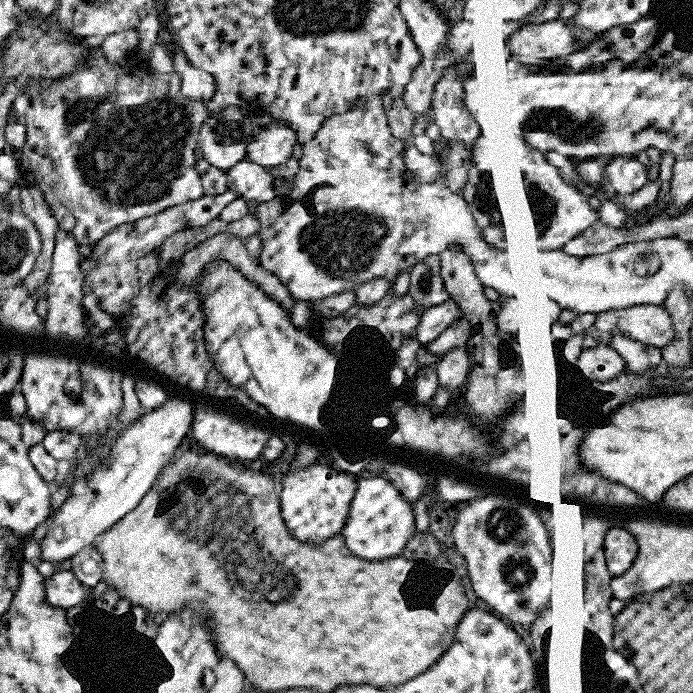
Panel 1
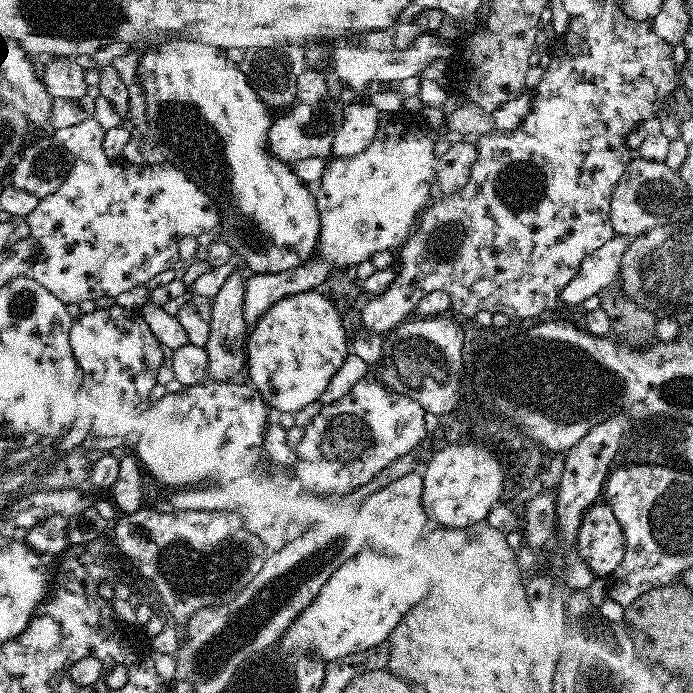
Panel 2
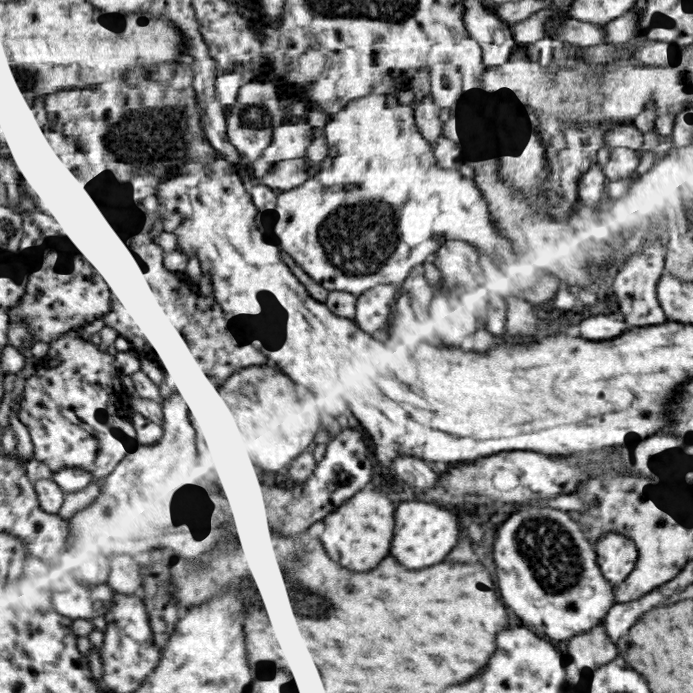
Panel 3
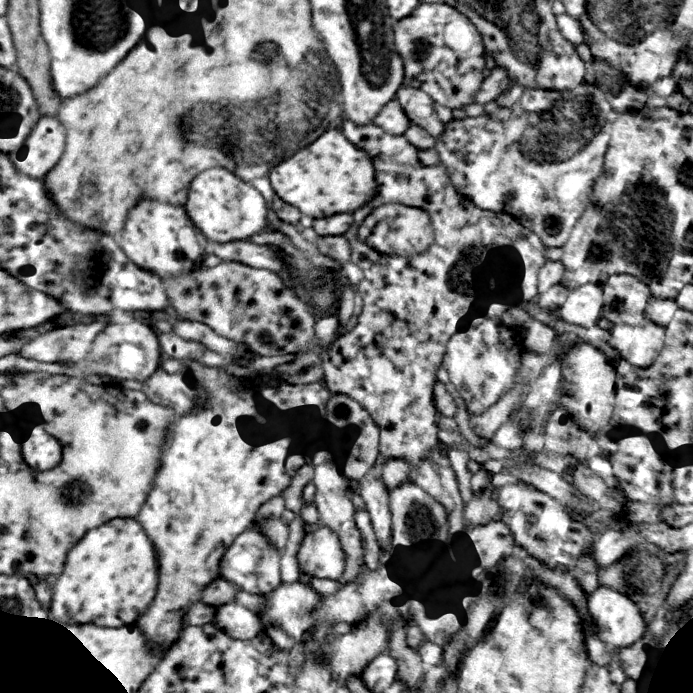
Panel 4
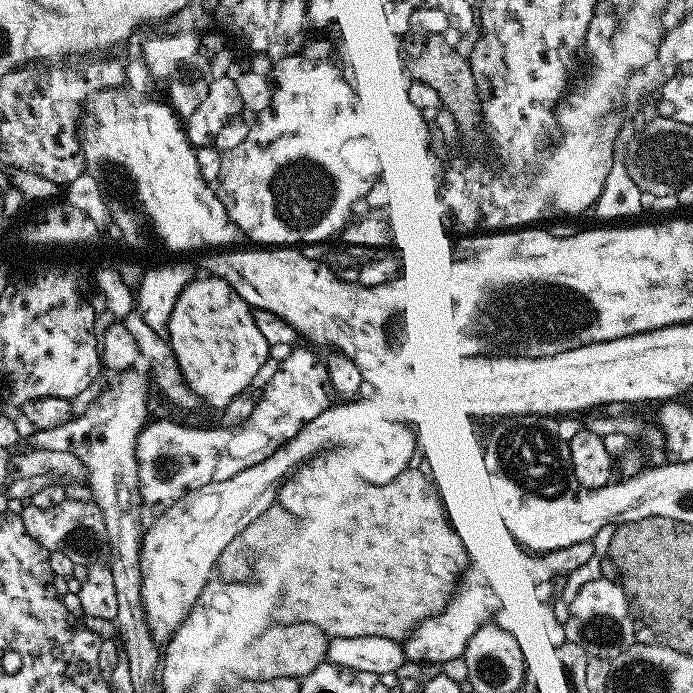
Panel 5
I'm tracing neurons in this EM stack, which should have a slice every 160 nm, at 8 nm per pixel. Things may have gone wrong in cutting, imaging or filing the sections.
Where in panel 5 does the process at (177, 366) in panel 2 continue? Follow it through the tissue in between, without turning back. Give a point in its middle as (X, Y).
(120, 350)

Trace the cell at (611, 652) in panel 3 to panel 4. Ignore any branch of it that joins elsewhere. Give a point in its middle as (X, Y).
(25, 520)

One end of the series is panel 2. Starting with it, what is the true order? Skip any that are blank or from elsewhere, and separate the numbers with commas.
2, 5, 3, 1, 4

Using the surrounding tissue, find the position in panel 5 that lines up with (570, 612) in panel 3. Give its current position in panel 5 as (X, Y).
(550, 524)

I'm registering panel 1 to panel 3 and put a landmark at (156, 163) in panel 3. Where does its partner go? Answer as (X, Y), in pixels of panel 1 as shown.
(130, 182)

